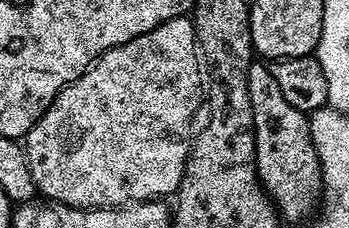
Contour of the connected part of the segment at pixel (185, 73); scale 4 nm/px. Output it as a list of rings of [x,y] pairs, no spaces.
[[[191,16],[175,17],[158,27],[154,31],[146,31],[146,35],[138,35],[130,39],[130,43],[122,43],[110,51],[106,51],[99,61],[92,62],[92,67],[84,72],[74,83],[66,86],[50,103],[50,107],[34,123],[34,127],[26,134],[26,152],[30,163],[30,175],[34,175],[36,192],[42,198],[52,203],[70,205],[73,209],[107,209],[119,207],[138,201],[154,201],[167,198],[175,194],[180,187],[180,180],[188,162],[188,155],[192,152],[194,128],[192,120],[196,112],[202,109],[202,58],[196,43],[196,27]]]

